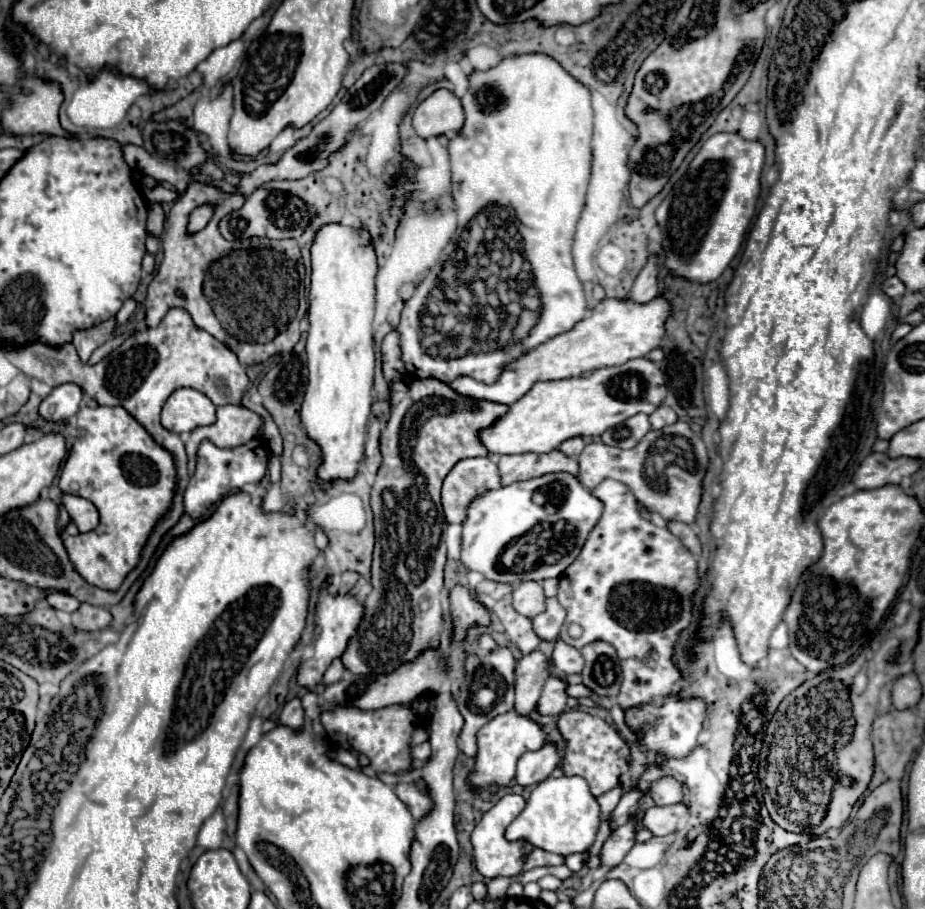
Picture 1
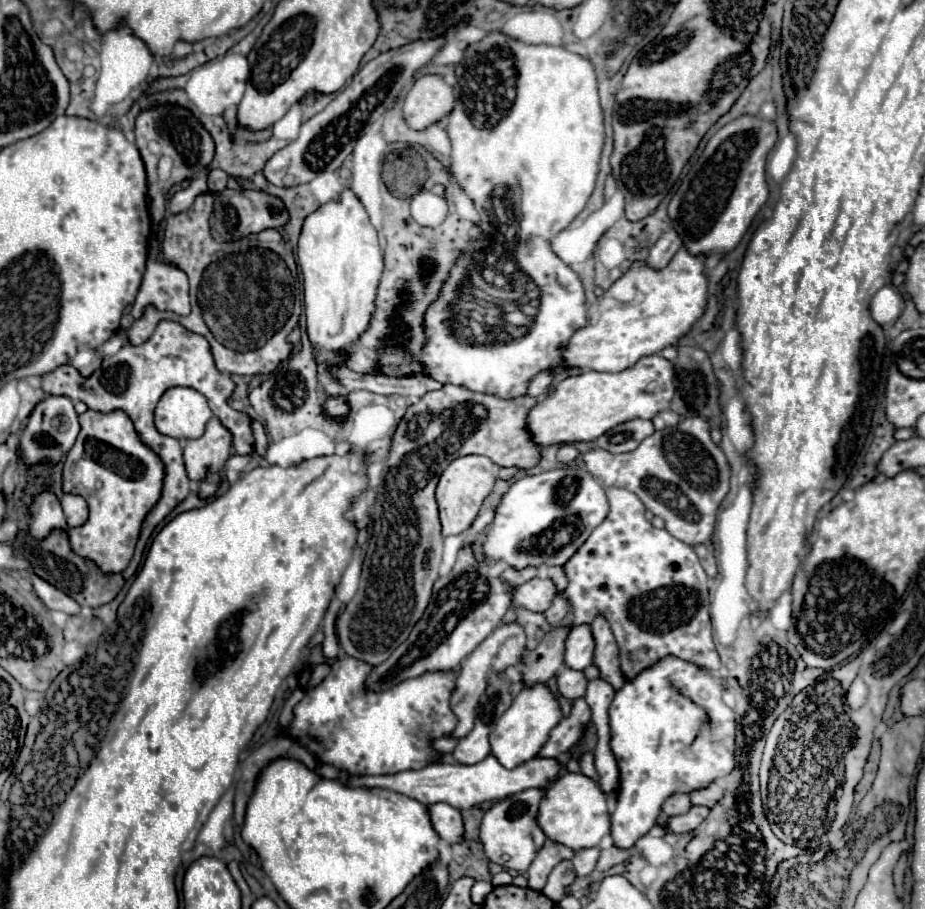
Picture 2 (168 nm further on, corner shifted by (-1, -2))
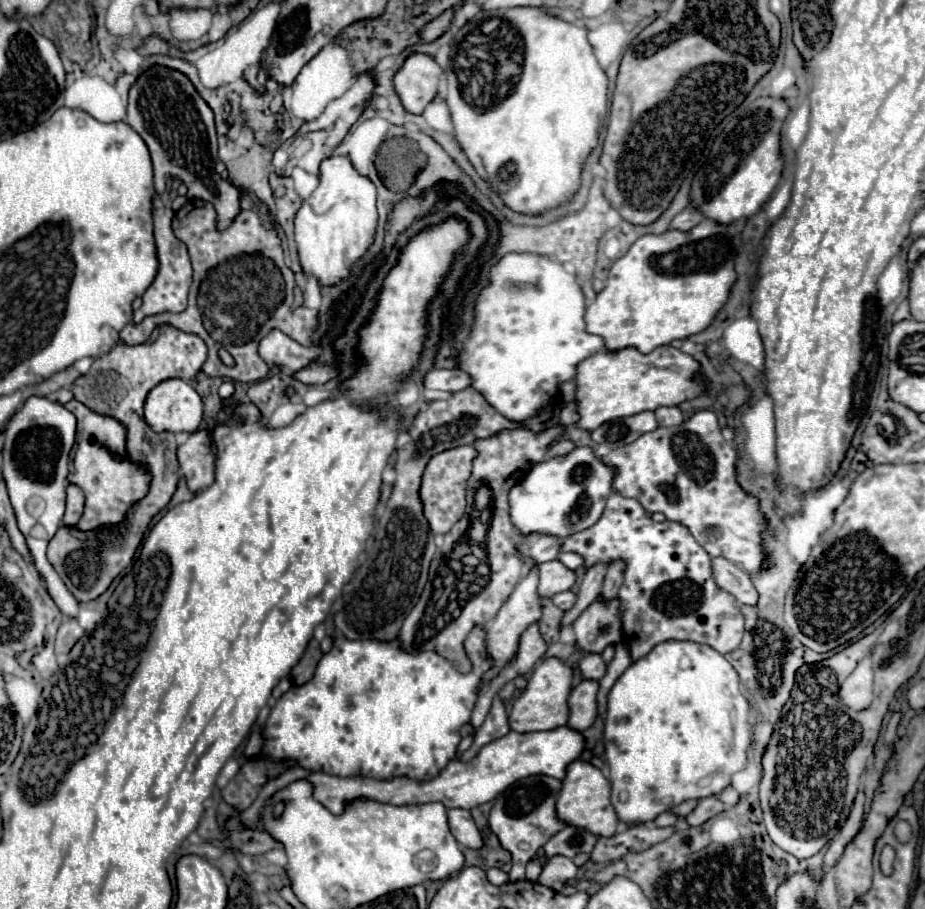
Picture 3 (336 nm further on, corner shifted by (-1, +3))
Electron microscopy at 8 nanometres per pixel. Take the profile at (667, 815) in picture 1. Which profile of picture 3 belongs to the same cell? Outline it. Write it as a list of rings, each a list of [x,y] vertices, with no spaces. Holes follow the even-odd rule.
[[[711,796],[711,798],[701,798],[699,804],[697,804],[697,808],[687,816],[687,824],[689,824],[689,826],[701,826],[701,824],[705,824],[709,818],[721,814],[723,810],[725,810],[725,804],[723,804],[719,798],[715,798],[715,796]]]

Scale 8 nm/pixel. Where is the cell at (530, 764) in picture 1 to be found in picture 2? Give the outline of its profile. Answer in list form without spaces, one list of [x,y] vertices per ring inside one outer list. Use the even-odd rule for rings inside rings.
[[[583,697],[575,699],[571,715],[567,719],[561,719],[561,723],[555,729],[551,729],[547,743],[539,751],[539,757],[557,759],[561,753],[565,753],[569,747],[573,747],[579,741],[589,717],[591,717],[591,709],[587,707],[585,699]]]

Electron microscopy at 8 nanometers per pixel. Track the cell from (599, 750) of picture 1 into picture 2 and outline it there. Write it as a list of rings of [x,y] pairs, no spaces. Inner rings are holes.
[[[583,753],[581,759],[579,759],[579,767],[581,767],[581,773],[585,777],[591,777],[597,783],[599,781],[599,775],[597,775],[597,769],[595,769],[595,763],[593,761],[595,761],[593,753]]]

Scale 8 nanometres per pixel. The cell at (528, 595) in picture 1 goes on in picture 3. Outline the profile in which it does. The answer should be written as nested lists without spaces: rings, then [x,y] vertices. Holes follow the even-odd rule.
[[[559,560],[539,564],[539,596],[551,598],[557,592],[569,590],[575,584],[575,570],[567,568]]]

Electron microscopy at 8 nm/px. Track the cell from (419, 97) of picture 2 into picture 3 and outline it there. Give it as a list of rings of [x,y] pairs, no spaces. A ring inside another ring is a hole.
[[[415,52],[405,58],[393,76],[393,84],[407,112],[423,114],[425,106],[437,94],[441,74],[441,66],[427,54]]]

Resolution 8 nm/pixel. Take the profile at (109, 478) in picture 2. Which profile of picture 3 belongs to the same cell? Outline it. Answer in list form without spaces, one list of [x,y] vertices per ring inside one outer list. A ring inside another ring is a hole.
[[[77,400],[63,404],[77,418],[77,440],[73,448],[73,470],[69,482],[77,484],[85,492],[85,514],[77,528],[95,530],[101,526],[117,524],[125,518],[127,508],[141,500],[147,490],[151,476],[139,464],[133,464],[125,452],[125,426],[109,416],[101,416]]]

